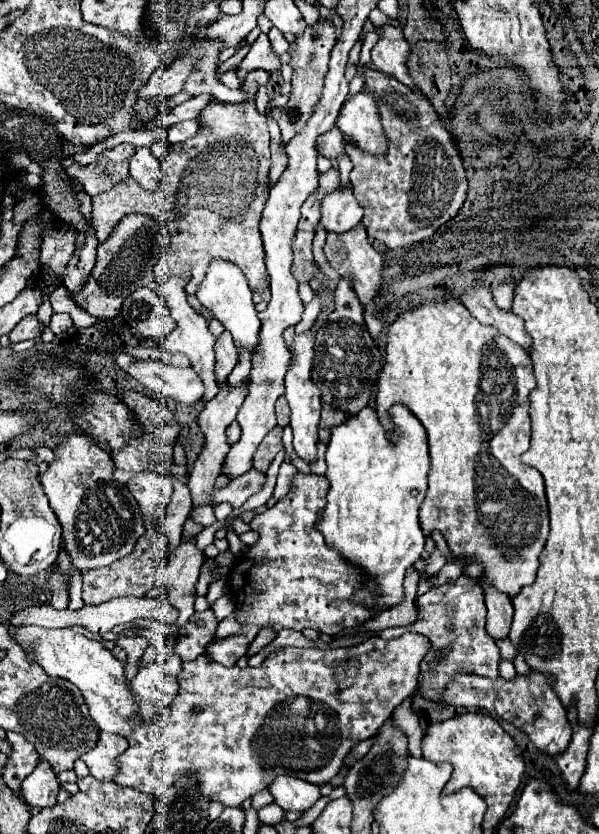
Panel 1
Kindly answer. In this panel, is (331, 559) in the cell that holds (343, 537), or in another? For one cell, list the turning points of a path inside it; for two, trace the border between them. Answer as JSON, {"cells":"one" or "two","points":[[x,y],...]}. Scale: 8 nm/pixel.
{"cells":"two","points":[[327,502],[323,513],[321,513],[320,520],[317,522],[319,532],[324,536],[328,547],[336,548],[348,562],[362,568],[368,576]]}

